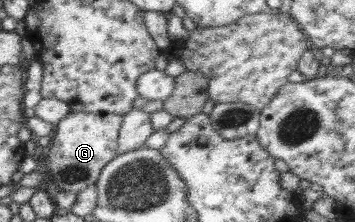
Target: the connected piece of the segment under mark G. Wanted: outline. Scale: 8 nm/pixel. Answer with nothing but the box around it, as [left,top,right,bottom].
[46,111,123,193]

